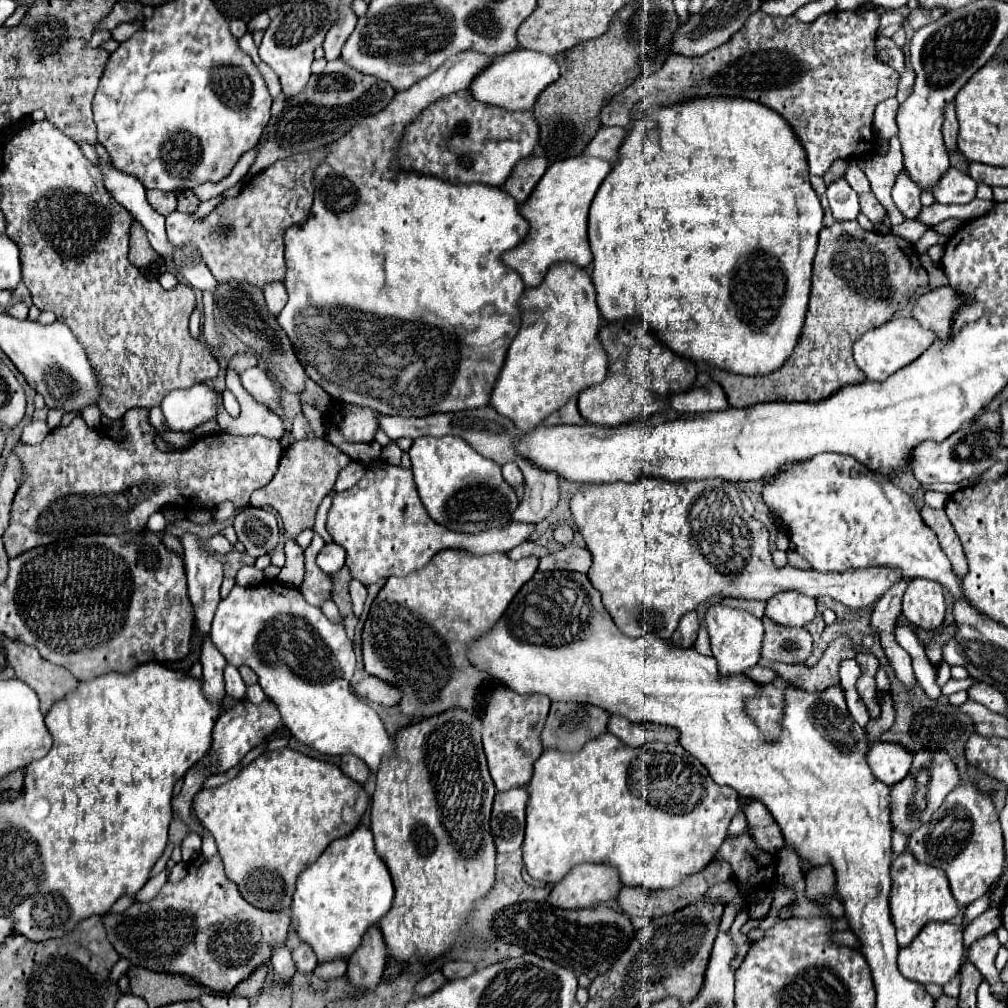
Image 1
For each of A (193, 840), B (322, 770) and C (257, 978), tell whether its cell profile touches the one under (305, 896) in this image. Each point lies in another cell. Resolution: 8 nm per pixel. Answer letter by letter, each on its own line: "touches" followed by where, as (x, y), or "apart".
A: apart
B: touches (315, 860)
C: apart

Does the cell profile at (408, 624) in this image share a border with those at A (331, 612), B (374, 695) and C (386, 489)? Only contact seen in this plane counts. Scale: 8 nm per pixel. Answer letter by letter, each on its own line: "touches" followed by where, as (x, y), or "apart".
A: apart
B: touches (391, 683)
C: touches (439, 553)

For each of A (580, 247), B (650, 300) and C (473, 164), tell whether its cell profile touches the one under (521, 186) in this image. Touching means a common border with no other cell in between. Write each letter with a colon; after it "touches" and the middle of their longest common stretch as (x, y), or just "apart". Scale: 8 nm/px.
A: touches (535, 186)
B: apart
C: touches (514, 167)

